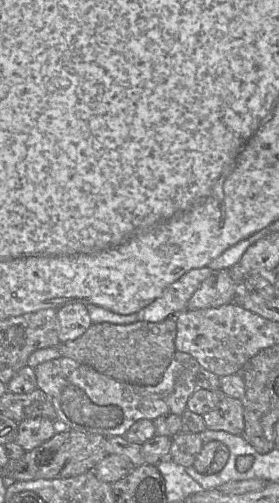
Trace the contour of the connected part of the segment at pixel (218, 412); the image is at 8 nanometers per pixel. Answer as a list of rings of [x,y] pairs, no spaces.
[[[223,396],[215,409],[203,415],[203,420],[207,430],[225,431],[241,436],[245,426],[242,402]]]

